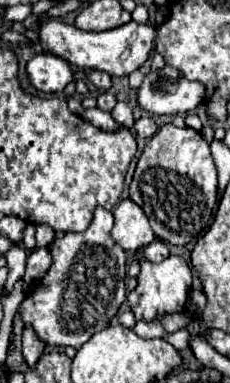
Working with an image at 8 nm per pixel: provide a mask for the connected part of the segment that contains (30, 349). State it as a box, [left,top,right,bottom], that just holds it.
[22,326,46,366]

